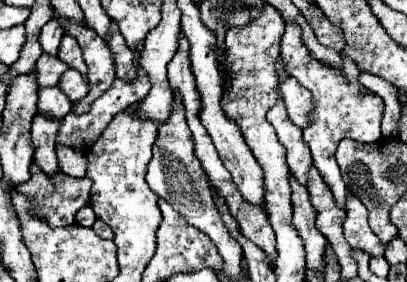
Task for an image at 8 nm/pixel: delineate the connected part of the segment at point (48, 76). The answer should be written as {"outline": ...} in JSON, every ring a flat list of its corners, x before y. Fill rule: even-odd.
{"outline":[[41,55,37,65,35,65,35,81,39,85,39,89,43,87,55,87,59,77,69,69,67,63,63,63,57,57,49,57,49,55]]}

